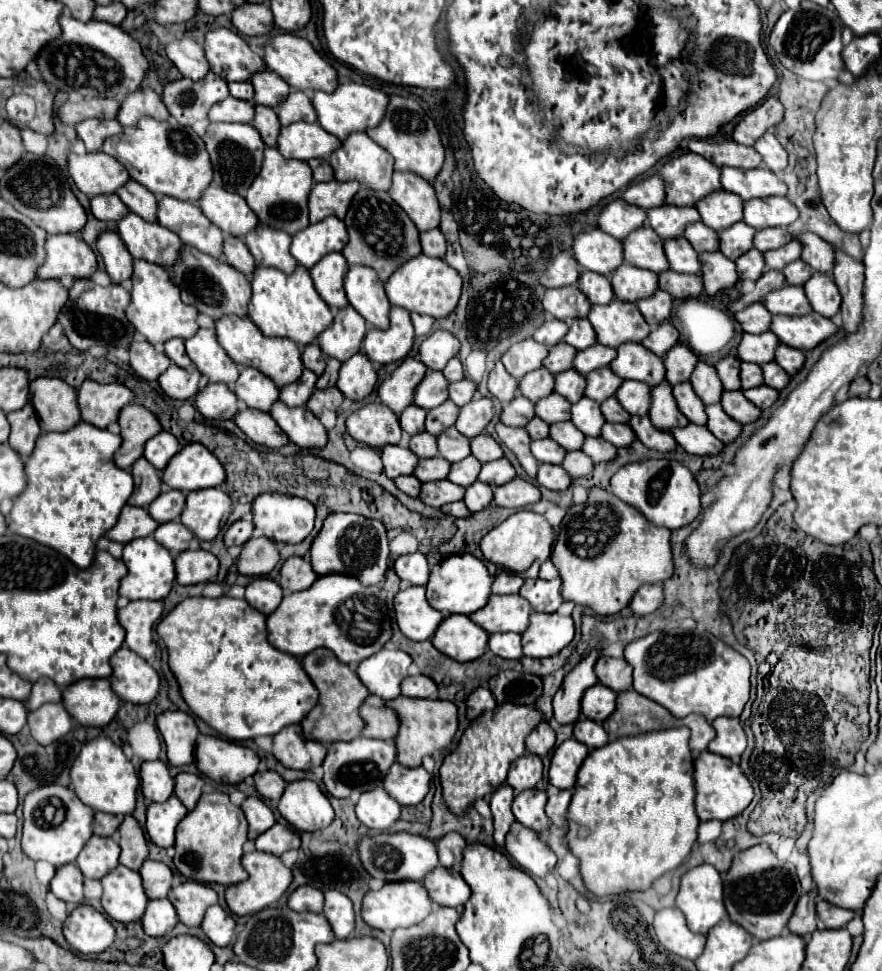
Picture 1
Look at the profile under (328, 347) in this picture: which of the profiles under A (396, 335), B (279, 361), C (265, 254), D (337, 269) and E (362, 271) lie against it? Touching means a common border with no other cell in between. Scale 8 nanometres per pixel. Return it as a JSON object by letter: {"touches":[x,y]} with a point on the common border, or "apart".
{"A":{"touches":[363,338]},"B":"apart","C":"apart","D":{"touches":[341,307]},"E":{"touches":[359,314]}}

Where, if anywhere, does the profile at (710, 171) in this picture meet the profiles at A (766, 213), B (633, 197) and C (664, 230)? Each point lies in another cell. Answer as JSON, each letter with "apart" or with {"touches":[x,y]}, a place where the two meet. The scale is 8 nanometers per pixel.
{"A":"apart","B":{"touches":[663,186]},"C":{"touches":[679,205]}}

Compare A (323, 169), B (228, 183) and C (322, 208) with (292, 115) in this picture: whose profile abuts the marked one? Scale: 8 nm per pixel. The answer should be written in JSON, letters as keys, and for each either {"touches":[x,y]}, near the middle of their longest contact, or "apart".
{"A":"apart","B":"apart","C":"apart"}

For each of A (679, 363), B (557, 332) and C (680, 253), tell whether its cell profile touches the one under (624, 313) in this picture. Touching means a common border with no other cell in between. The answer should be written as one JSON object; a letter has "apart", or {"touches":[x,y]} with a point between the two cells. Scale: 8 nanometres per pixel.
{"A":"apart","B":"apart","C":"apart"}

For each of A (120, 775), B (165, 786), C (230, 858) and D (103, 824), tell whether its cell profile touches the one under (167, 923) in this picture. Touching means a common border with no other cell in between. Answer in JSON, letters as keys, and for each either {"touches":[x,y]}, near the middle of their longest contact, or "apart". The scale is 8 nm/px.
{"A":"apart","B":"apart","C":"apart","D":"apart"}

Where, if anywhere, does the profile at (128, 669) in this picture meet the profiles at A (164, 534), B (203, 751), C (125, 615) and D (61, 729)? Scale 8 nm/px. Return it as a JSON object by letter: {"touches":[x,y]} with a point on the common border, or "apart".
{"A":"apart","B":"apart","C":{"touches":[137,653]},"D":"apart"}

